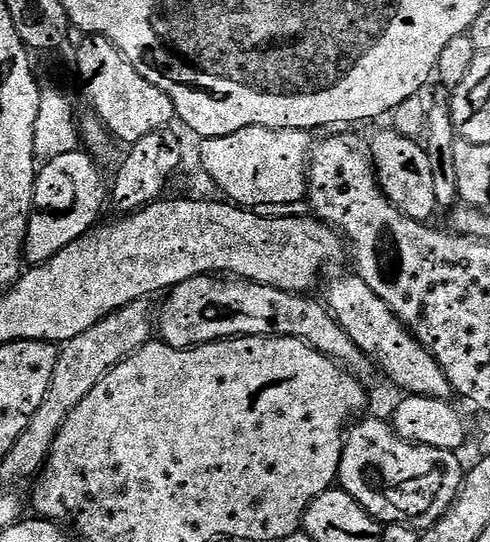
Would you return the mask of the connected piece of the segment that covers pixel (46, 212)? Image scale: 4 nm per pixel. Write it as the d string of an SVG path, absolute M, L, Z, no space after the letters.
M84 152L58 155L58 159L43 162L37 172L34 207L24 244L24 259L29 266L35 267L54 259L58 251L83 237L101 220L104 205L106 209L106 177L104 181L91 155Z

